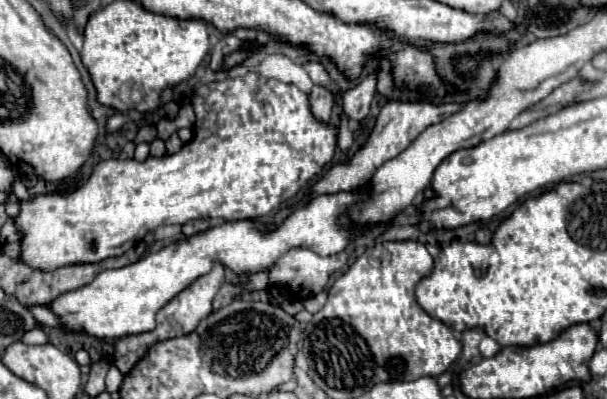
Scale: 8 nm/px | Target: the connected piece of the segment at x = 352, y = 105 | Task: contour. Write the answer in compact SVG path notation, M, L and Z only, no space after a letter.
M369 75L343 95L343 113L351 121L363 121L367 117L371 99L375 95L375 83L375 75Z

